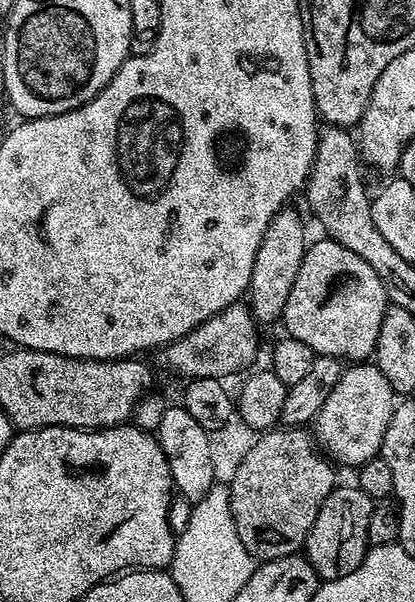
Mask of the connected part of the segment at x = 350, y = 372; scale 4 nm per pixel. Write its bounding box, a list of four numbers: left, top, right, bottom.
[312,361,396,469]

